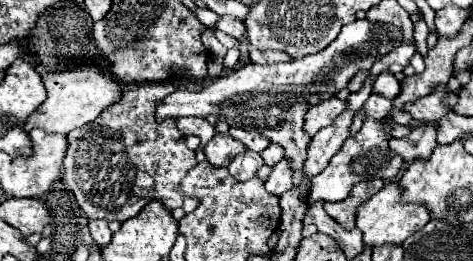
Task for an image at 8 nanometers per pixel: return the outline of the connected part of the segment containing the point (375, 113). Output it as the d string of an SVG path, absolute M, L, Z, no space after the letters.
M372 93L372 95L368 97L368 101L362 105L362 109L356 111L348 135L356 135L356 131L362 127L364 119L368 119L368 117L374 117L376 121L382 121L382 119L390 113L390 109L392 109L392 101L390 101L390 99Z

